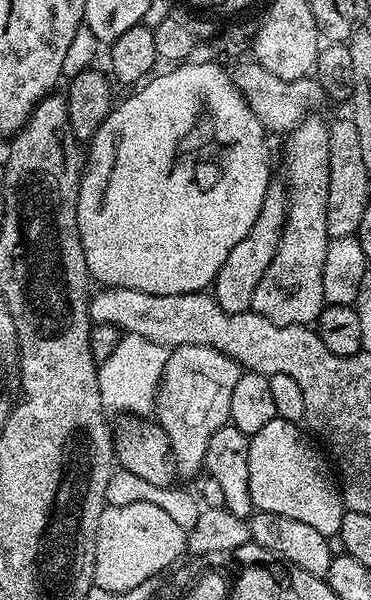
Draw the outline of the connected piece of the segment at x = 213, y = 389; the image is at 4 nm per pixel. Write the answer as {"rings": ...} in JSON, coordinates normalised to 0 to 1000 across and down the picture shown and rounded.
{"rings":[[[550,575],[472,578],[450,590],[420,660],[420,703],[442,715],[482,793],[531,793],[547,783],[563,730],[620,705],[625,648],[644,623],[636,600]]]}

